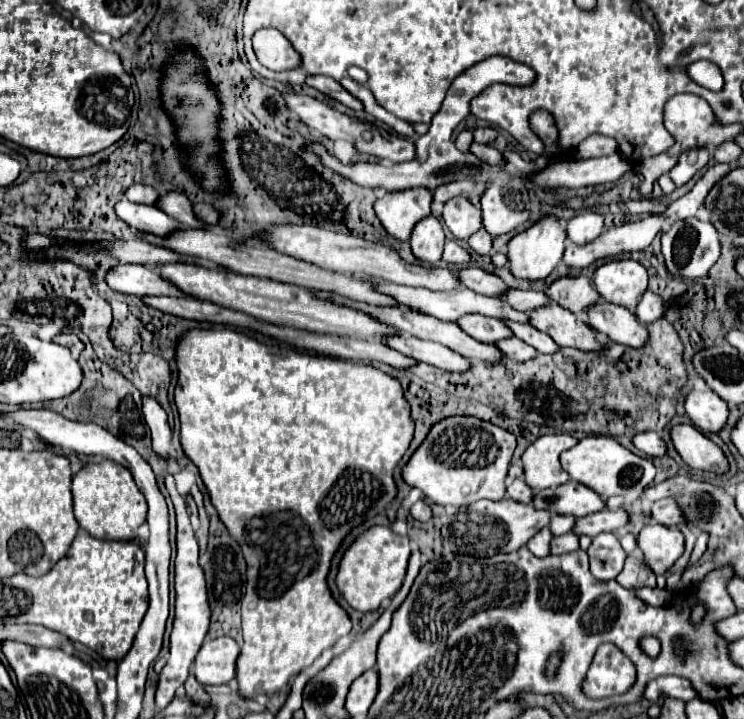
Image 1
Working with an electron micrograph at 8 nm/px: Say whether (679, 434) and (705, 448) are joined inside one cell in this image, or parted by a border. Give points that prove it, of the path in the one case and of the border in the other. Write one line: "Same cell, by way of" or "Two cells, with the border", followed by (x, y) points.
Same cell, by way of (692, 441)

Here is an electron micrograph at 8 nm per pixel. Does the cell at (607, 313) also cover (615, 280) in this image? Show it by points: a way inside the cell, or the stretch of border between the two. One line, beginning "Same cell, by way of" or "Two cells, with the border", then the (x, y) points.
Two cells, with the border (602, 300), (612, 304), (617, 304), (618, 306), (623, 306), (624, 308), (628, 308), (628, 310), (633, 311)

